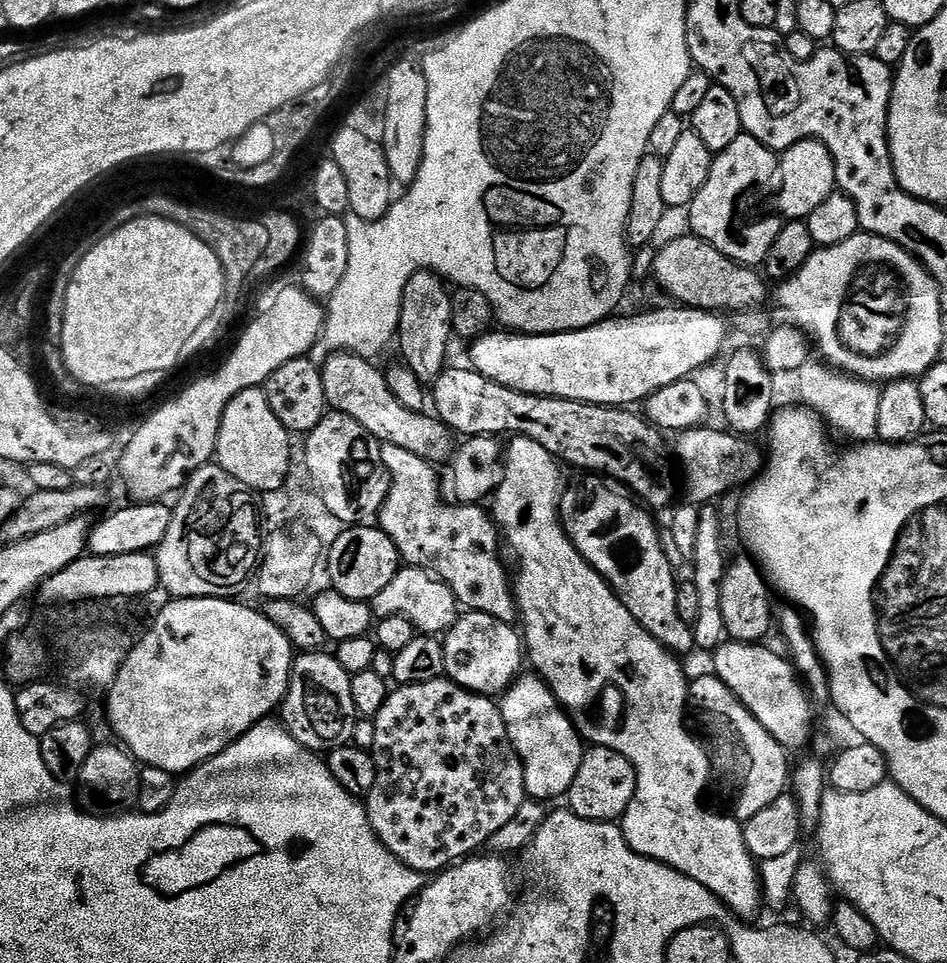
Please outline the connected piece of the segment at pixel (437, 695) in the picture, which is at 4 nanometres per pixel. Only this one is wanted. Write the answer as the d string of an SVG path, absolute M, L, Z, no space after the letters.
M447 678L434 682L401 684L393 687L388 693L382 710L378 710L378 714L374 717L374 746L371 754L376 763L376 777L374 778L374 790L370 790L370 794L366 797L370 826L377 838L384 843L386 850L390 850L390 854L394 854L398 862L410 866L410 870L415 872L439 874L444 869L459 864L461 860L479 853L487 845L489 838L498 834L498 830L502 830L502 826L506 826L506 822L510 822L510 818L518 814L518 810L526 799L524 767L508 737L506 722L500 713L499 703L491 696L483 696L466 690Z

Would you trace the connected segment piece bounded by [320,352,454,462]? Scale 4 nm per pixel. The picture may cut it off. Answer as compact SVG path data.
M336 352L329 356L320 368L328 408L354 418L358 426L366 426L366 430L370 430L370 434L381 444L402 446L402 450L410 450L429 462L447 461L454 451L449 429L435 415L406 410L406 406L390 394L383 371L376 366L373 361L350 352Z

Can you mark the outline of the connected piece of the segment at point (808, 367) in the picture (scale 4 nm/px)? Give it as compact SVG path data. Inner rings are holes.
M809 362L800 369L799 403L817 412L820 419L837 437L845 436L848 439L845 441L848 442L875 441L878 436L878 402L881 389L875 383L850 376L827 363L819 363Z

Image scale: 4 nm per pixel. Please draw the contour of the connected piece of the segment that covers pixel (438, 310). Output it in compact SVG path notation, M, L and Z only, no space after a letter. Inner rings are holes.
M424 269L411 276L403 292L397 333L398 345L400 344L402 352L401 359L426 386L435 383L447 367L450 338L453 339L454 336L452 297L446 287L447 283L439 273L432 269Z

